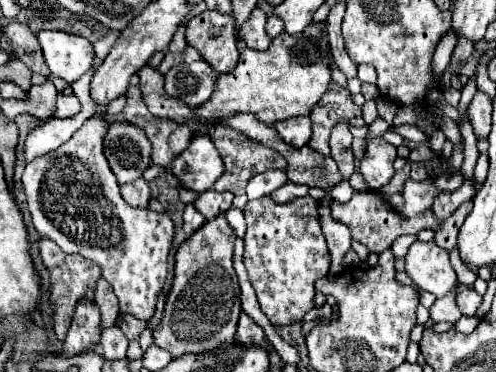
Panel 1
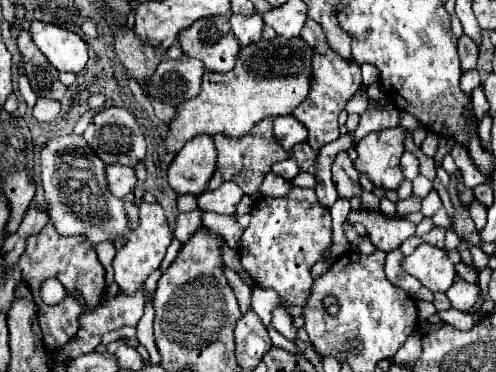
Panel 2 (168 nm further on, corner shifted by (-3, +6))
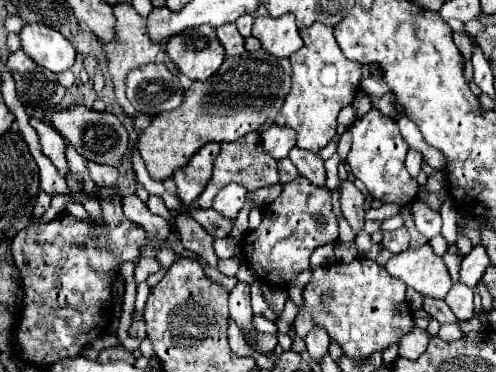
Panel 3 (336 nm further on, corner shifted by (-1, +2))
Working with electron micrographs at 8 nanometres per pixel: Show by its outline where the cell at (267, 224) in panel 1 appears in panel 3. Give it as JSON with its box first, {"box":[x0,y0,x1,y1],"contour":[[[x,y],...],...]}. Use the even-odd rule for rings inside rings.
{"box":[242,178,338,284],"contour":[[[296,178],[282,188],[282,194],[268,206],[262,208],[262,224],[242,238],[242,252],[246,264],[258,274],[262,282],[288,284],[292,276],[310,266],[310,256],[318,246],[334,244],[338,240],[338,222],[332,210],[330,192],[314,186],[306,178]],[[314,216],[324,216],[326,226],[316,226]]]}

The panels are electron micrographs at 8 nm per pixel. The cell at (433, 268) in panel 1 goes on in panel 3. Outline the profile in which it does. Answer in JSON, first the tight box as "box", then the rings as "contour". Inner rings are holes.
{"box":[386,244,452,298],"contour":[[[430,244],[420,248],[408,248],[406,252],[394,254],[386,262],[386,270],[400,278],[406,286],[414,288],[422,296],[446,298],[452,288],[452,278],[442,258],[438,258]]]}

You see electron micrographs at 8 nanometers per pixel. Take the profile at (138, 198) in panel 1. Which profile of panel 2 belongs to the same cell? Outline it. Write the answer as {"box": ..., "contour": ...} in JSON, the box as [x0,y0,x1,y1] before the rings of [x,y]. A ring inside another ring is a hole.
{"box":[106,166,138,196],"contour":[[[108,166],[106,168],[106,176],[108,176],[108,186],[110,186],[110,192],[114,196],[128,196],[132,192],[136,192],[136,184],[138,184],[138,178],[136,178],[136,172],[134,168],[128,168],[128,166]]]}

